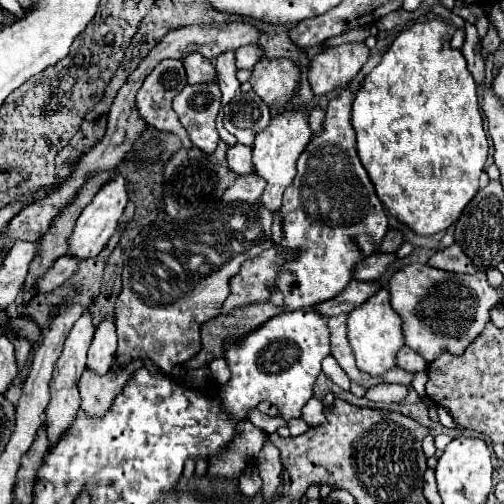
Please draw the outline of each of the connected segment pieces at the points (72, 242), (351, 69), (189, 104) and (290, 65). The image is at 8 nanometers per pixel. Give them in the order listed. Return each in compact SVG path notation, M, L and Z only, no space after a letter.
M116 170L114 178L108 180L92 198L92 202L82 210L78 222L76 222L76 228L68 240L68 246L70 246L70 254L72 256L78 256L78 258L94 258L102 252L102 248L106 246L106 242L110 240L110 236L114 234L116 226L118 226L118 220L126 208L126 202L128 202L128 190L126 190L126 178L122 176L122 172Z
M348 42L314 56L308 68L308 82L316 96L332 94L338 86L350 82L368 60L368 46L364 42Z
M216 82L184 86L174 98L174 112L188 132L192 144L204 152L214 152L220 136L216 116L220 110L220 88Z
M286 58L260 60L252 68L250 84L252 90L276 112L286 110L300 80L300 70L294 62Z

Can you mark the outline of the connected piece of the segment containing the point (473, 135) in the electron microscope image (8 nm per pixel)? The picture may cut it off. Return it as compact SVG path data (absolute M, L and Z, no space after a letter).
M428 20L424 24L418 22L412 28L404 30L392 42L392 46L388 48L388 52L382 56L380 64L366 76L364 86L358 90L358 94L354 98L354 104L352 104L352 126L356 130L356 150L358 150L358 158L360 158L362 166L366 168L366 172L368 172L368 176L370 176L374 188L376 188L376 194L378 194L380 202L384 204L384 208L394 218L398 218L402 224L406 224L418 236L432 236L432 234L444 232L448 226L452 226L460 218L464 206L478 192L478 178L480 178L480 174L484 170L484 164L486 164L486 158L488 158L488 140L486 140L484 120L482 120L480 106L478 106L476 84L474 84L472 74L466 68L466 60L464 60L462 52L450 48L450 44L448 44L450 38L452 38L452 34L454 34L454 28L452 26L446 26L440 20Z

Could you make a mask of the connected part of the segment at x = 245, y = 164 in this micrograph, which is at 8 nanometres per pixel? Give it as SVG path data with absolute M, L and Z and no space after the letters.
M236 144L228 150L228 166L236 174L248 174L252 170L252 148L244 144Z

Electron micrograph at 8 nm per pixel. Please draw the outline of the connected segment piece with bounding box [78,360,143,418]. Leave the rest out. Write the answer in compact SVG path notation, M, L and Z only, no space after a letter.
M134 360L118 372L104 376L96 376L90 370L84 370L84 374L78 380L80 410L86 412L90 418L100 418L100 414L106 414L114 398L122 392L128 376L142 366L141 360Z

